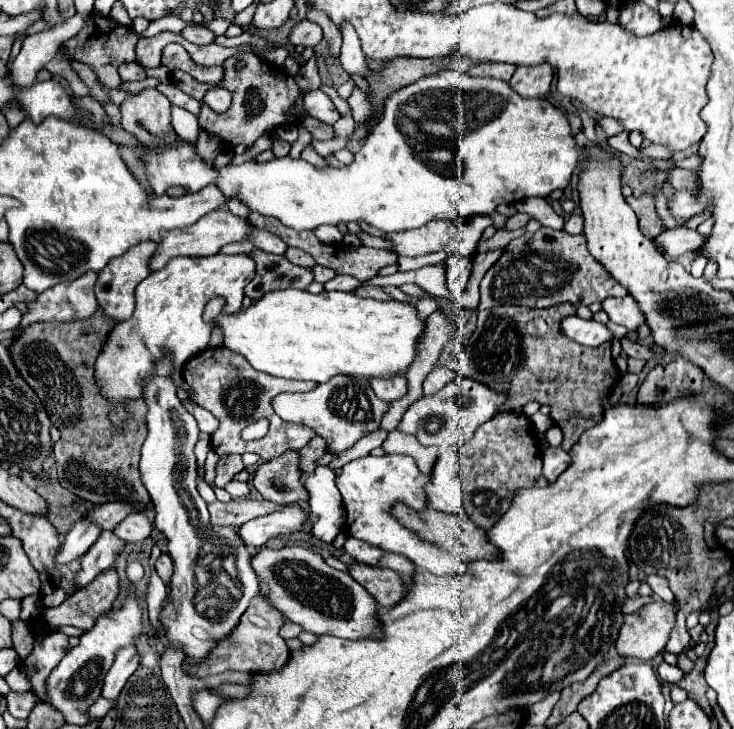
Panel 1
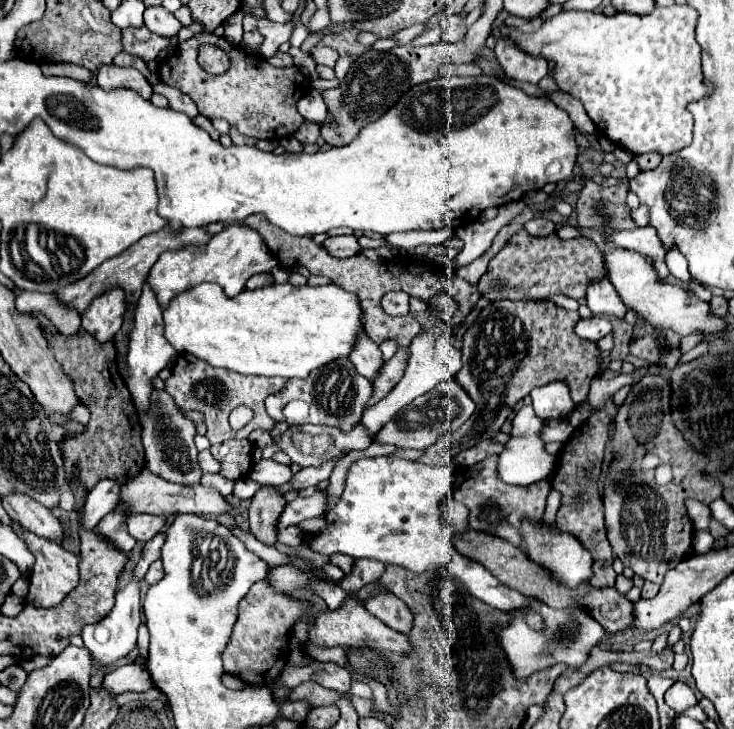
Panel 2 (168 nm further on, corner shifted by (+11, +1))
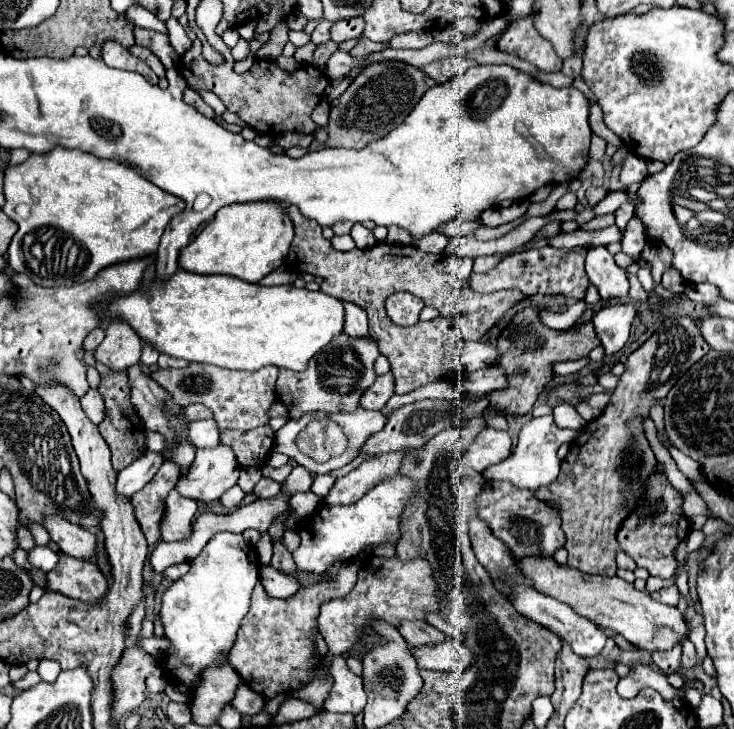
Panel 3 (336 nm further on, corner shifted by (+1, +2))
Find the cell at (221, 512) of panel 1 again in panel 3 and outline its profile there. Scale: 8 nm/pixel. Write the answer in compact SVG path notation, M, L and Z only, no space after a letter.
M228 446L200 448L190 472L176 482L174 490L202 504L212 504L236 484L238 474L240 464Z

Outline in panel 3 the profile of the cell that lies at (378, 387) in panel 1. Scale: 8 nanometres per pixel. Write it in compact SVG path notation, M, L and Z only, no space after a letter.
M344 302L344 310L346 310L346 322L344 322L344 332L350 338L370 338L368 332L368 318L366 312L362 308L358 308L356 304Z

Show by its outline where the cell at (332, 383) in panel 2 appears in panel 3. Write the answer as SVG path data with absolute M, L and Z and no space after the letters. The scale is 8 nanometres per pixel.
M346 334L336 336L322 352L318 352L304 372L280 370L276 382L278 400L286 406L290 418L300 418L306 412L354 412L358 408L358 400L362 392L370 388L376 380L374 360L378 358L376 342L364 338L350 338Z

